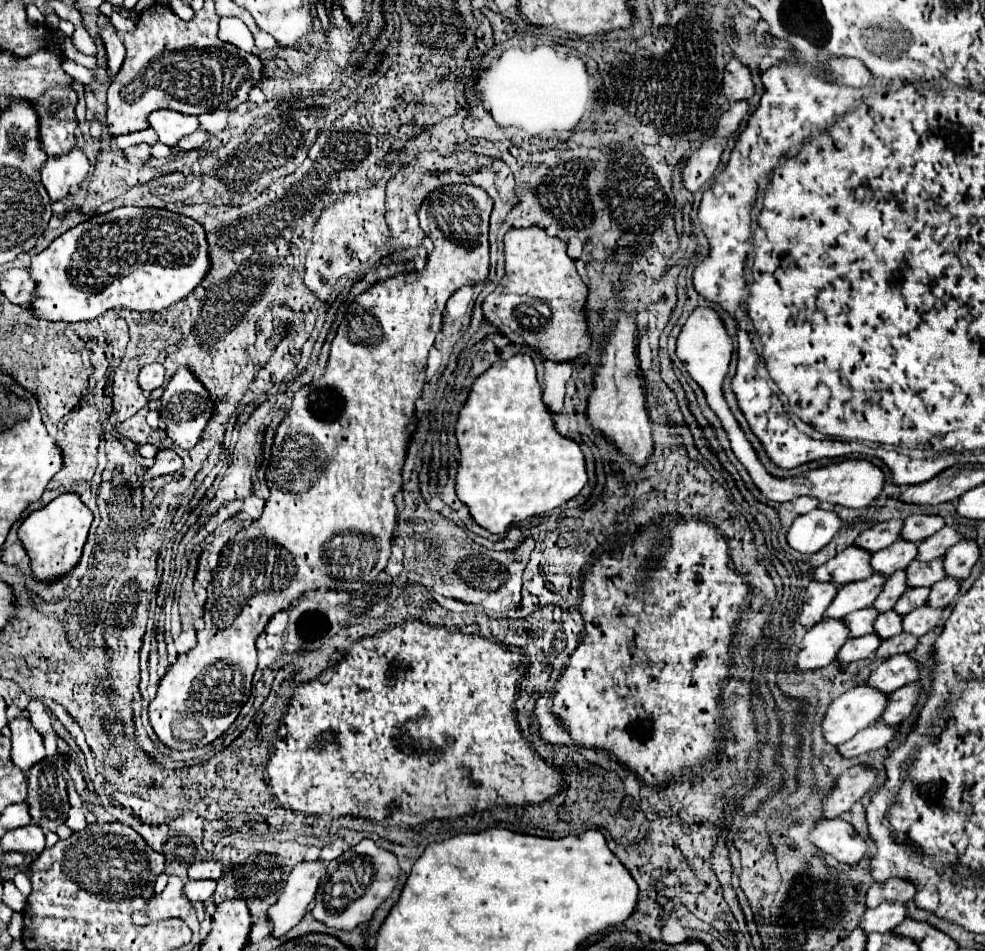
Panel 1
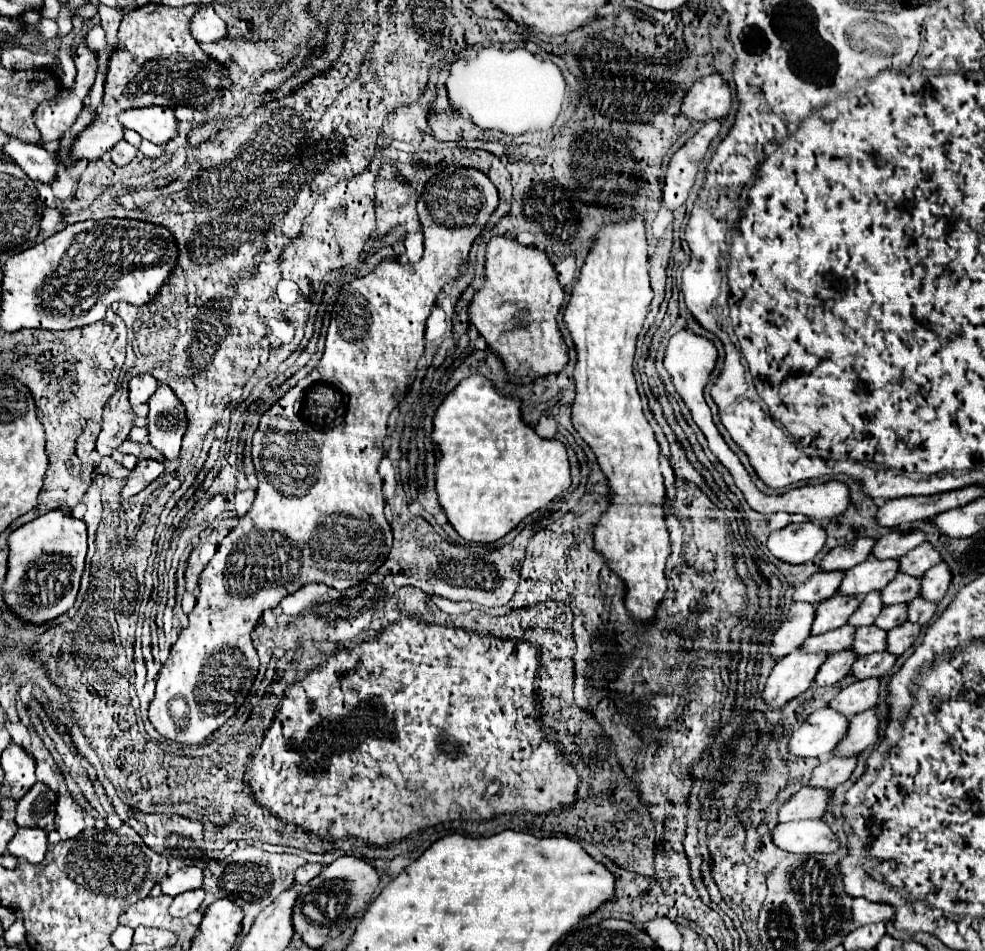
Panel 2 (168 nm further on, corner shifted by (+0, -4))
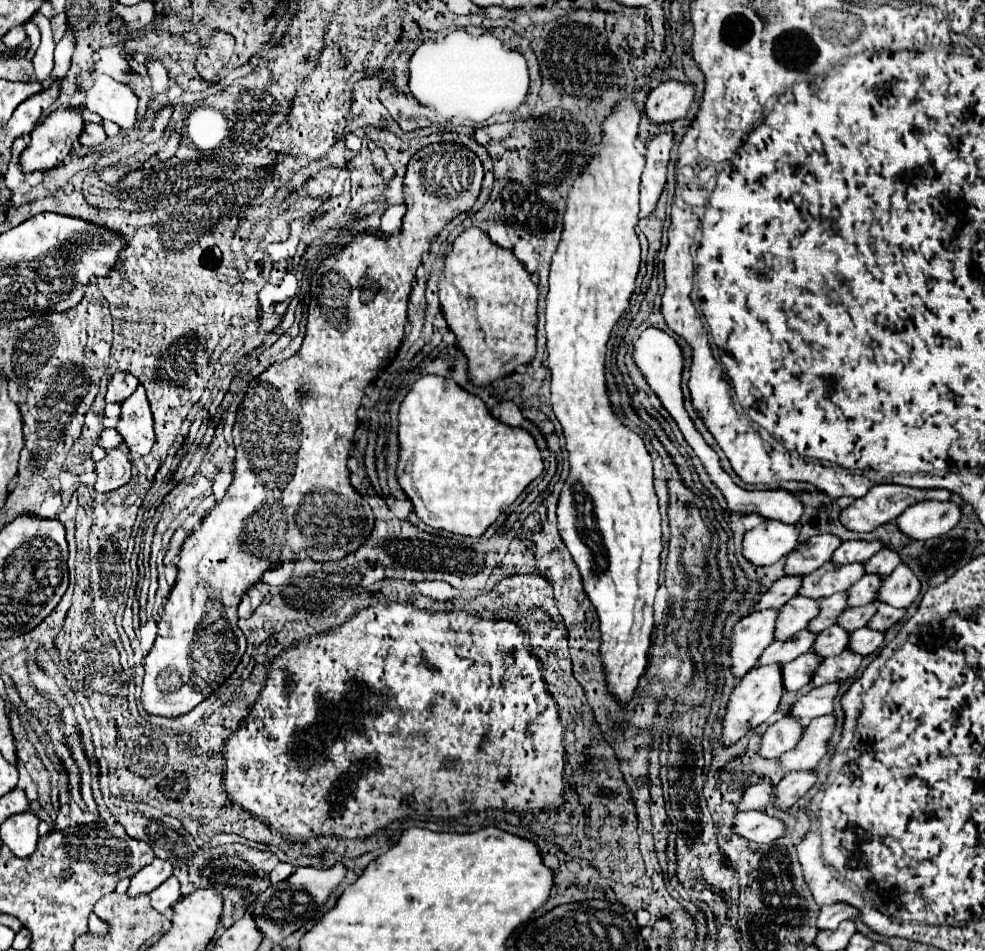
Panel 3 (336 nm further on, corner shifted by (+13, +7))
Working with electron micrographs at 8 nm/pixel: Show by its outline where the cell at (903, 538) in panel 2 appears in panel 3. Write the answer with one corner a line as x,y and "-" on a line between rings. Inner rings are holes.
845,541
833,553
831,563
835,563
835,565
865,563
869,557
873,557
877,551
881,551
881,547
883,547
881,541

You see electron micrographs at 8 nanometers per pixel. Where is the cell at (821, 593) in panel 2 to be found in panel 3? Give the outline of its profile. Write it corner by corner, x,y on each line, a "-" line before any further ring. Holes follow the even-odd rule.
781,577
781,579
777,579
769,587
769,591
761,595
761,599
755,603
755,607
751,611
781,609
791,597
795,597
799,585
801,585
801,579
793,579
793,577

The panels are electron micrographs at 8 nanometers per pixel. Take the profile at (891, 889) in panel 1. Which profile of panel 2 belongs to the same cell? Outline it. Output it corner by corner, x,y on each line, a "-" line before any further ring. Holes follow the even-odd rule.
854,898
852,918
856,926
870,924
870,922
888,922
894,918
894,906
884,902
870,902
866,898

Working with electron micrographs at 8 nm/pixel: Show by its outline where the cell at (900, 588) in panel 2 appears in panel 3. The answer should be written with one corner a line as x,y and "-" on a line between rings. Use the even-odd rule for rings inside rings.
863,575
857,583
853,583
853,587
849,587
847,607
859,607
859,605
873,603
873,591
877,591
879,583
881,579
877,579
875,575

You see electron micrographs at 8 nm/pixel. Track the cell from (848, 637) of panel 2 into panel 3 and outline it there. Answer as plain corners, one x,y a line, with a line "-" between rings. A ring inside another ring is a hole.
807,629
799,631
797,635
793,635
793,639
787,641
773,641
759,657
757,665
771,665
771,663
789,663
793,659
797,659
799,655
807,653
809,647
813,645
813,635
809,635

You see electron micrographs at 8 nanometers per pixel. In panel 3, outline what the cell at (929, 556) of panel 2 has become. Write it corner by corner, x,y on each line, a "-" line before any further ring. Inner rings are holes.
881,549
879,553
875,553
869,561
863,563
865,567
865,573
873,573
873,575
879,575
879,577
885,577
893,571
893,567
897,567
901,563
899,555
895,551
889,551
889,549

